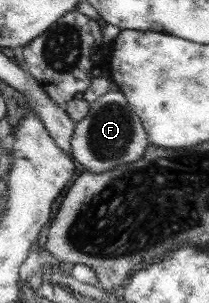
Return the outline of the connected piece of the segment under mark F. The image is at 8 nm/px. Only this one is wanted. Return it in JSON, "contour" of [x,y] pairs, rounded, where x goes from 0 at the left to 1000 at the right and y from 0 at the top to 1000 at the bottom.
{"contour":[[[565,294],[517,297],[431,340],[416,380],[388,399],[354,406],[330,515],[359,538],[378,538],[397,551],[397,564],[483,571],[569,541],[632,538],[665,525],[713,475],[699,452],[660,380],[646,380],[593,314]]]}

